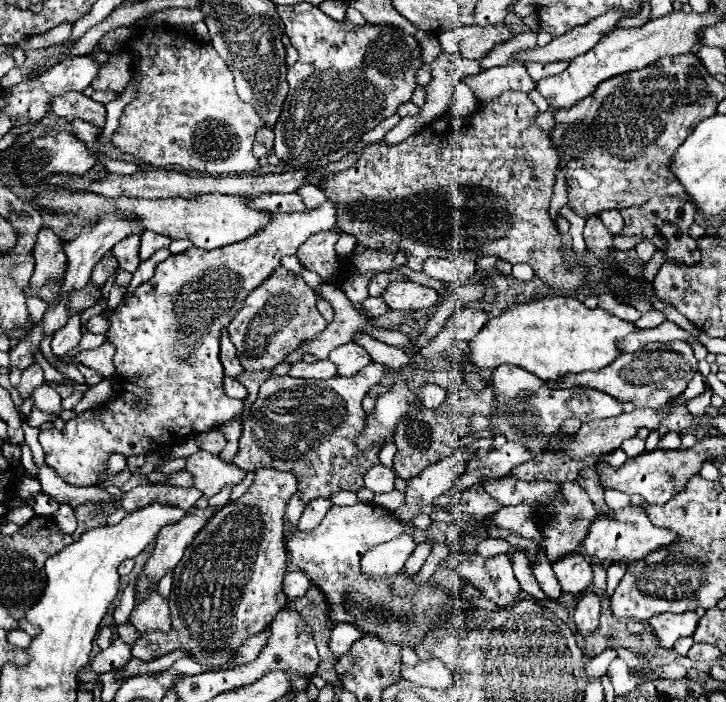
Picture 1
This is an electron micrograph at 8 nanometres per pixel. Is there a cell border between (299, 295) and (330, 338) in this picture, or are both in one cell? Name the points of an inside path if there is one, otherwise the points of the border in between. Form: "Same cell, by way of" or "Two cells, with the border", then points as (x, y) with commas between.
Two cells, with the border (285, 361), (286, 357), (298, 349), (304, 341), (309, 341), (312, 337), (318, 336), (318, 333), (325, 331), (328, 323)

